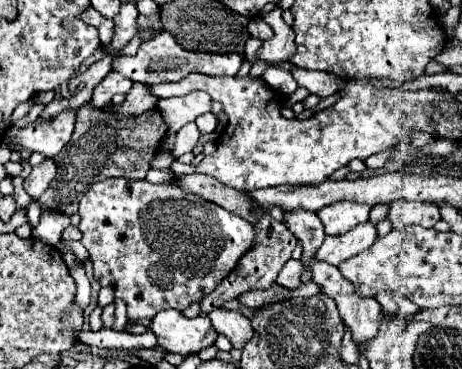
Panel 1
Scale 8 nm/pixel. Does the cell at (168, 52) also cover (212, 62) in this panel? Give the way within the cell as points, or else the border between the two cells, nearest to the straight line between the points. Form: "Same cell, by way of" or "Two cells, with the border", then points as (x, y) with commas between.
Same cell, by way of (190, 56)

